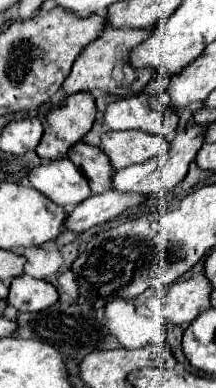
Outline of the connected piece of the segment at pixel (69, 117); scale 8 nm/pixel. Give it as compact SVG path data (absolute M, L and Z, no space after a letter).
M78 93L78 97L60 101L50 111L38 109L38 113L40 121L46 125L46 133L36 153L44 161L56 161L64 159L66 153L92 129L96 119L96 105L90 93Z

